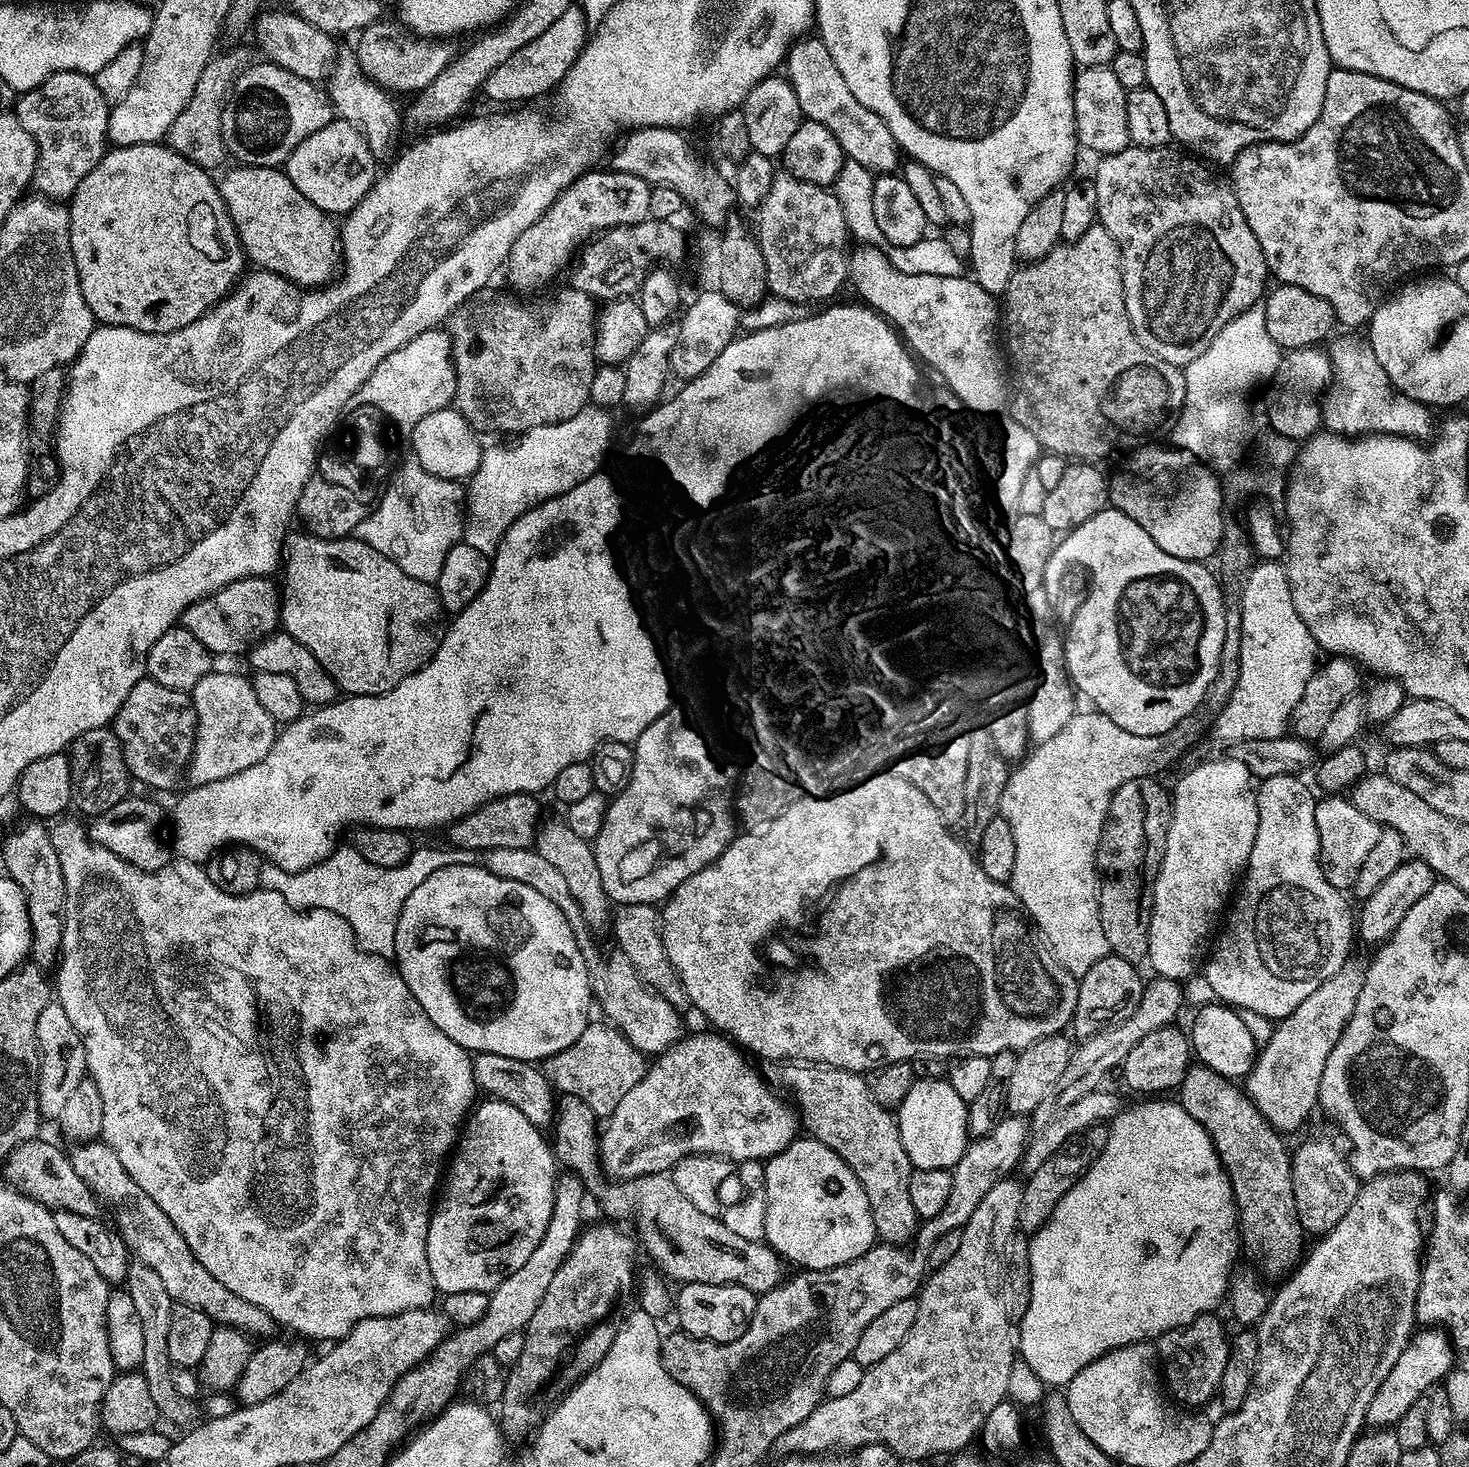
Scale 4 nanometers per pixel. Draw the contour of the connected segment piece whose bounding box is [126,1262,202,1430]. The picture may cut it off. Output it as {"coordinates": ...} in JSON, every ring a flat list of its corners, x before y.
{"coordinates":[[132,1262,128,1265,126,1291,134,1302,134,1311,142,1321,142,1350,144,1353,139,1371,144,1373,146,1386,150,1386,150,1395,156,1403,157,1413,163,1419,165,1416,170,1423,177,1424,180,1430,191,1429,201,1419,201,1405,199,1408,195,1399,179,1396,175,1392,175,1387,170,1383,170,1372,174,1365,168,1357,166,1338,170,1334,170,1314,174,1307,174,1301,170,1298,170,1294,166,1294,166,1286,162,1286,162,1278,158,1278,158,1274,154,1274,154,1270,150,1270,139,1262]]}

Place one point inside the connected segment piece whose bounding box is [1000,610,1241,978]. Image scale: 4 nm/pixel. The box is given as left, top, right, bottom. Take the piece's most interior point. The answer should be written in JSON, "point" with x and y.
{"point":[1057,801]}

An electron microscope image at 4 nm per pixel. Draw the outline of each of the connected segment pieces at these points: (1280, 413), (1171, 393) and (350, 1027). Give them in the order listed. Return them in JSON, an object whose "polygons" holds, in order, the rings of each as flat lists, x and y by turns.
{"polygons":[[[1313,346,1311,348,1290,348,1287,349,1281,355,1280,358,1280,365,1278,366,1278,370,1273,374,1272,379,1270,381,1270,387,1267,389,1268,392,1268,420,1272,423,1272,432,1278,436,1285,436,1288,439,1292,439,1297,442,1303,442,1319,433,1322,428,1322,417,1320,414,1320,405,1322,403,1322,397,1325,392,1328,390,1329,384,1332,382,1332,362,1328,357,1327,351,1323,347,1320,346]],[[1097,222,1082,238,1061,242,1040,260,1020,267,1007,277,1004,304,1002,300,1002,328,1008,331,1006,352,1017,372,1010,396,1011,419,1026,426,1044,452,1080,462,1096,462,1099,456,1123,448,1146,448,1163,441,1163,436,1171,437,1172,427,1184,409,1184,373,1138,342,1126,314,1120,247,1112,235]],[[68,818,57,819,53,823,57,824,51,825,50,828,52,846,58,856,58,866,64,883,64,925,60,958,54,968,54,973,56,972,54,996,62,1006,62,1010,66,1010,70,1026,74,1026,74,1030,80,1035,87,1075,98,1088,98,1095,102,1098,100,1136,103,1143,109,1144,114,1154,118,1154,118,1162,126,1166,126,1174,130,1174,130,1178,134,1178,134,1182,142,1186,146,1195,154,1198,162,1214,166,1214,166,1218,174,1222,182,1238,186,1238,186,1246,190,1246,194,1258,198,1258,198,1262,202,1262,202,1266,206,1266,206,1270,210,1270,210,1274,214,1274,214,1278,218,1278,218,1282,222,1282,226,1290,238,1294,238,1298,244,1298,246,1302,254,1302,254,1306,262,1306,262,1310,266,1310,266,1314,270,1314,270,1318,275,1320,281,1329,289,1328,297,1337,307,1338,309,1341,335,1342,350,1334,350,1330,360,1320,371,1316,393,1316,402,1314,406,1310,429,1307,433,1303,432,1299,437,1299,438,1293,434,1278,430,1274,430,1262,426,1258,428,1219,432,1217,434,1197,437,1195,446,1161,459,1141,460,1133,466,1124,466,1117,478,1100,478,1089,472,1073,472,1056,462,1046,458,1046,458,1042,446,1038,446,1034,442,1034,442,1030,438,1030,438,1026,434,1026,434,1022,426,1018,426,1010,418,1006,418,998,410,994,406,982,400,977,400,969,389,957,375,956,360,948,354,930,350,930,346,918,321,908,307,910,291,908,286,898,282,898,282,894,267,890,257,890,245,896,231,896,218,890,218,886,214,886,214,882,210,882,210,878,204,873,203,867,194,860,176,858,166,866,162,866,162,870,143,872,130,862,118,858,118,854,106,850,106,846,95,844,83,823,80,825,76,820,64,819]]]}

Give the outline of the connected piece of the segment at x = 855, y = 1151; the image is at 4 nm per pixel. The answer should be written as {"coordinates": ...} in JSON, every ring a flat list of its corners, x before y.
{"coordinates":[[772,1062,767,1065,768,1069,763,1069,762,1075,773,1089,781,1090,785,1088,789,1092,791,1103,794,1105,795,1111,798,1113,799,1123,802,1125,811,1139,822,1142,826,1146,830,1146,830,1150,834,1150,834,1154,838,1154,838,1158,842,1158,842,1162,846,1162,846,1166,850,1166,850,1170,854,1170,854,1178,858,1178,858,1182,862,1186,862,1190,866,1190,866,1198,870,1202,870,1214,874,1218,874,1226,876,1227,876,1235,885,1244,894,1244,904,1246,909,1243,916,1235,918,1227,918,1217,914,1206,910,1203,910,1174,914,1171,910,1158,906,1154,906,1146,902,1146,902,1138,900,1131,896,1125,896,1117,889,1109,883,1108,878,1102,874,1102,874,1096,870,1094,868,1089,868,1081,859,1072,847,1072,844,1068,832,1068,829,1064,806,1064,803,1062]]}

